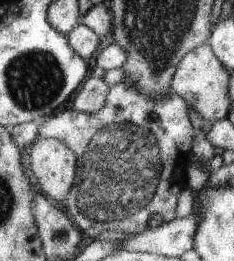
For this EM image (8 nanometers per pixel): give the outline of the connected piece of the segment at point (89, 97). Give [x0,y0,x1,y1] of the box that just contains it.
[72,75,109,114]

